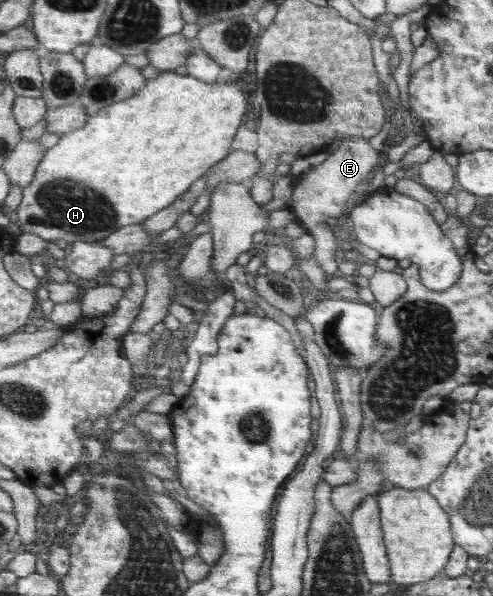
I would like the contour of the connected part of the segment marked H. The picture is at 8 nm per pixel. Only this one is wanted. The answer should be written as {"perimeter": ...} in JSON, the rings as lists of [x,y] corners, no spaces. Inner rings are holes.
{"perimeter":[[[175,71],[161,72],[157,77],[150,78],[148,83],[136,95],[129,97],[125,101],[110,105],[105,109],[100,109],[96,115],[90,115],[89,121],[84,124],[80,129],[65,133],[60,136],[56,145],[48,148],[45,151],[42,161],[36,168],[34,177],[28,187],[23,189],[22,199],[18,209],[16,210],[16,219],[18,219],[18,226],[23,233],[31,233],[41,237],[44,240],[53,242],[99,242],[104,240],[105,237],[117,232],[118,229],[126,225],[134,225],[141,223],[141,221],[148,220],[149,217],[161,212],[162,209],[168,208],[178,196],[184,195],[189,191],[197,180],[213,167],[225,159],[226,155],[230,155],[230,145],[234,141],[236,129],[242,125],[242,117],[246,111],[246,97],[240,91],[238,81],[227,84],[223,81],[205,82],[200,81],[191,75],[176,74]]]}

